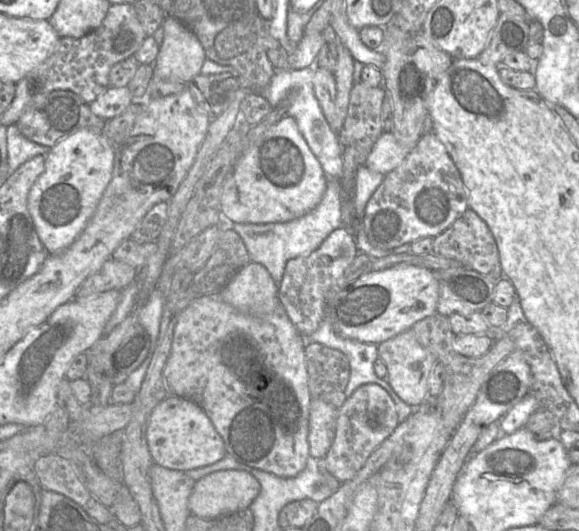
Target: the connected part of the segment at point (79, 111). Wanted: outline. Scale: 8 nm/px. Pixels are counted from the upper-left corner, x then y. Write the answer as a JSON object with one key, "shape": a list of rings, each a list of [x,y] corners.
{"shape":[[[54,90],[42,99],[37,100],[17,120],[19,131],[29,140],[45,145],[54,146],[58,141],[73,134],[79,129],[91,129],[102,132],[106,120],[95,115],[89,104],[79,95],[70,90]]]}

